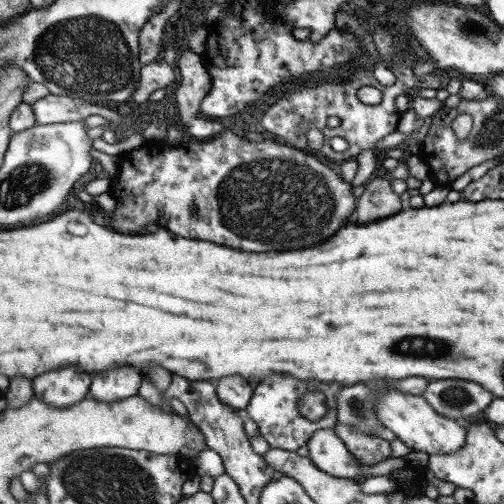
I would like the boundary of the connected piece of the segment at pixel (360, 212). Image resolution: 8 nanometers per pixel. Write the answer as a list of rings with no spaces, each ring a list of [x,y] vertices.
[[[376,178],[365,186],[360,195],[360,208],[356,208],[356,220],[360,224],[374,222],[398,214],[402,210],[402,202],[391,186],[389,178]]]

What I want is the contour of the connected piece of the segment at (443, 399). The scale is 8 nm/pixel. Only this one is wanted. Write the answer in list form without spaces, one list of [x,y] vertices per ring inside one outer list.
[[[438,380],[422,392],[428,404],[440,415],[463,421],[474,416],[492,402],[492,392],[470,380]]]

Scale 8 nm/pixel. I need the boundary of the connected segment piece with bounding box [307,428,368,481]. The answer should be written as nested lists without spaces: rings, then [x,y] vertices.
[[[326,428],[316,431],[311,436],[310,442],[307,444],[309,450],[309,459],[320,469],[336,478],[350,478],[358,481],[364,480],[367,476],[362,472],[364,466],[368,464],[360,464],[356,460],[356,456],[346,448],[346,444],[336,436],[335,429]]]

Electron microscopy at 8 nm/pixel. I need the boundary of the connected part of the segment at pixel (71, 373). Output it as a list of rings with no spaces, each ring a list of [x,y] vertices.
[[[60,368],[34,380],[35,396],[56,407],[71,407],[91,395],[92,380],[94,376],[84,368]]]

